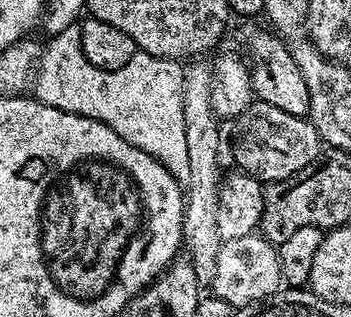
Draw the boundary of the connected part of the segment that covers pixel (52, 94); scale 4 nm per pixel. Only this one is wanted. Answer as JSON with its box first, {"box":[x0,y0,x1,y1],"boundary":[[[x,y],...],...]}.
{"box":[33,24,189,182],"boundary":[[[78,24],[54,34],[50,40],[46,42],[33,78],[35,100],[113,127],[125,143],[133,143],[133,147],[156,157],[173,174],[176,182],[187,182],[189,156],[182,106],[184,66],[177,61],[136,51],[133,59],[117,71],[98,69],[81,51]]]}

